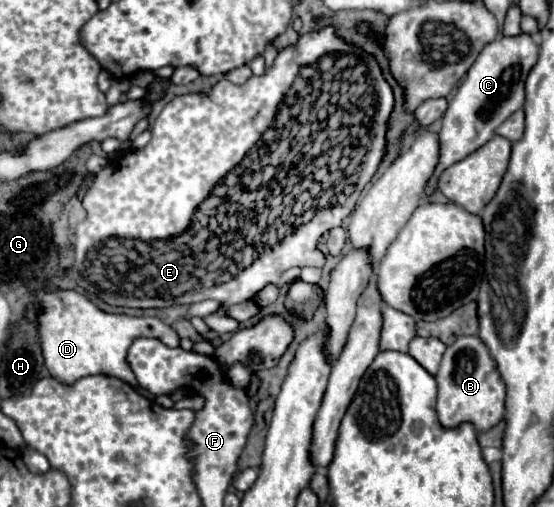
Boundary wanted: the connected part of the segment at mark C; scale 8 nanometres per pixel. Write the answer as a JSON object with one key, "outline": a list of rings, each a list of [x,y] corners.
{"outline":[[[530,35],[518,37],[498,37],[494,43],[488,43],[478,55],[472,69],[466,73],[464,83],[460,85],[456,97],[450,101],[440,129],[440,163],[436,167],[436,175],[430,179],[430,187],[426,193],[434,191],[434,179],[442,173],[442,169],[452,163],[464,159],[478,147],[482,147],[496,131],[496,127],[506,121],[516,109],[522,109],[524,103],[524,81],[530,69],[538,59],[538,45]]]}

